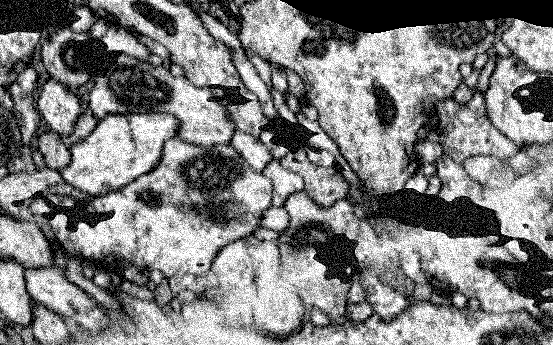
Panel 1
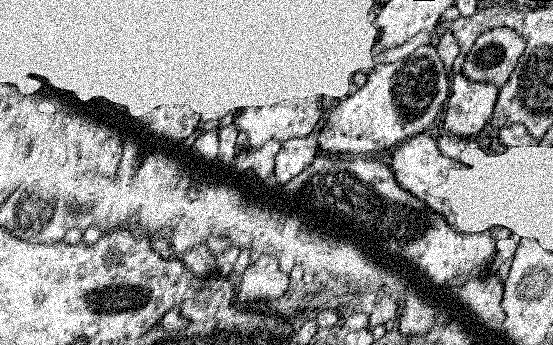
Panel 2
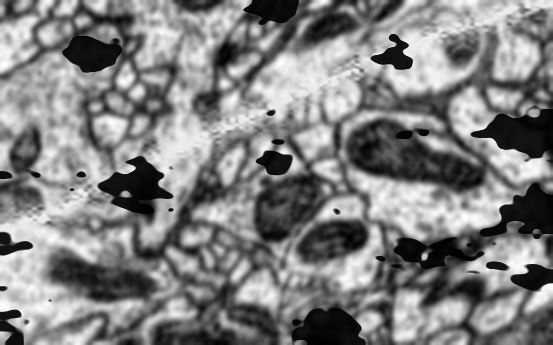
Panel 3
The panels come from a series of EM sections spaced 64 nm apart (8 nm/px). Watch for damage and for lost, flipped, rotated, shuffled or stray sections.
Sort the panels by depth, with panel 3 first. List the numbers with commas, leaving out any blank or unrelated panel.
3, 2, 1

